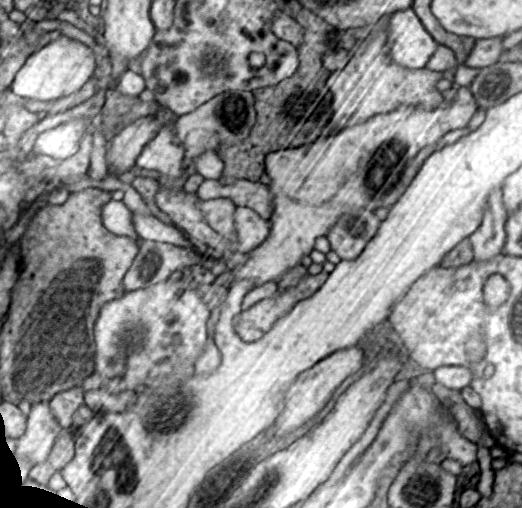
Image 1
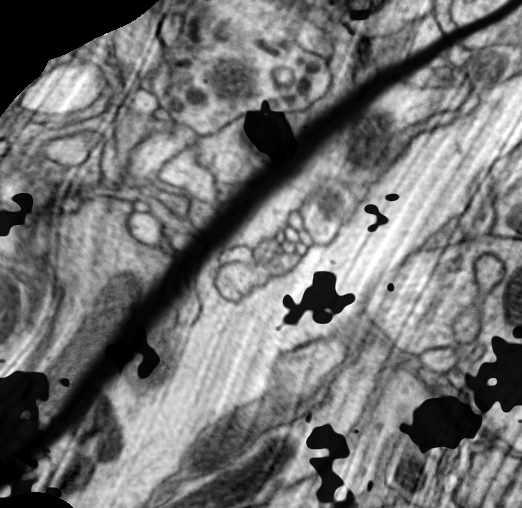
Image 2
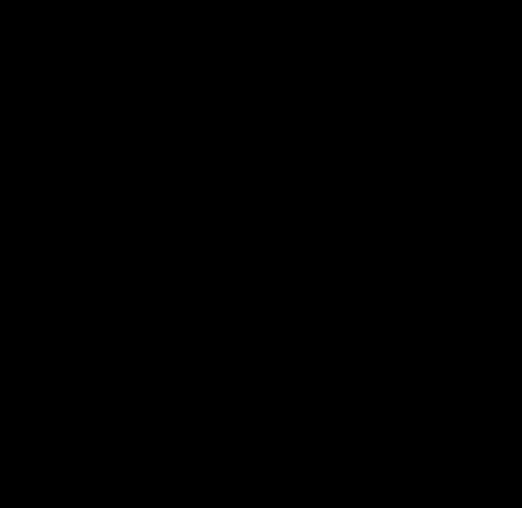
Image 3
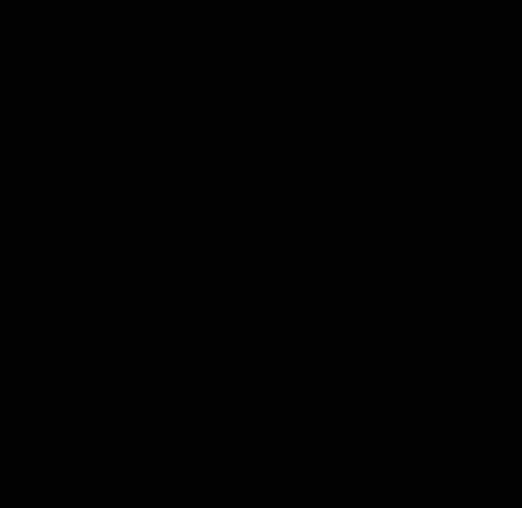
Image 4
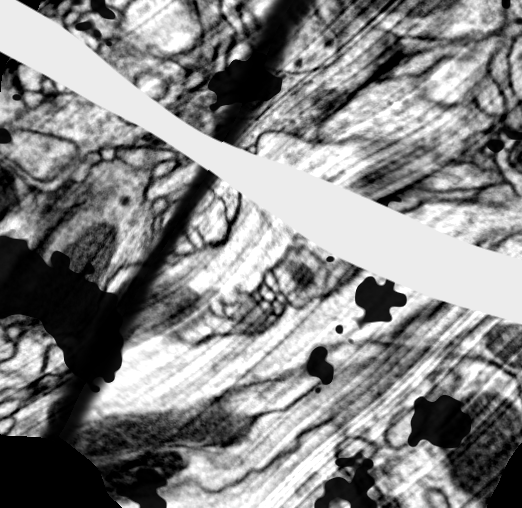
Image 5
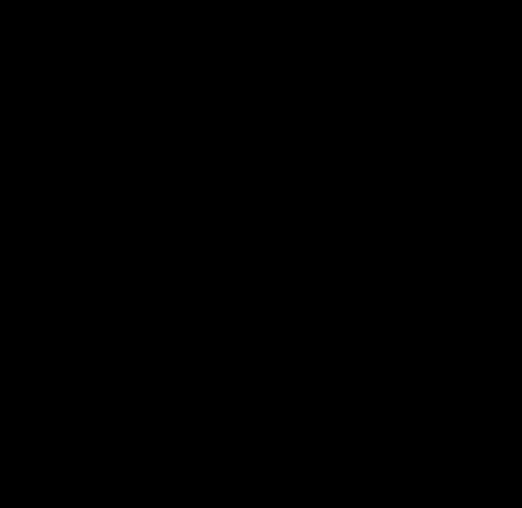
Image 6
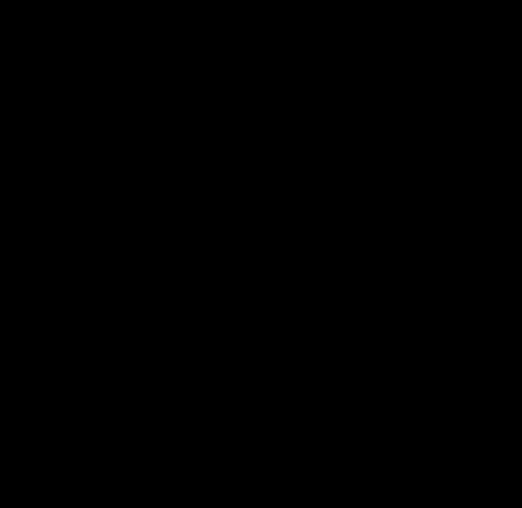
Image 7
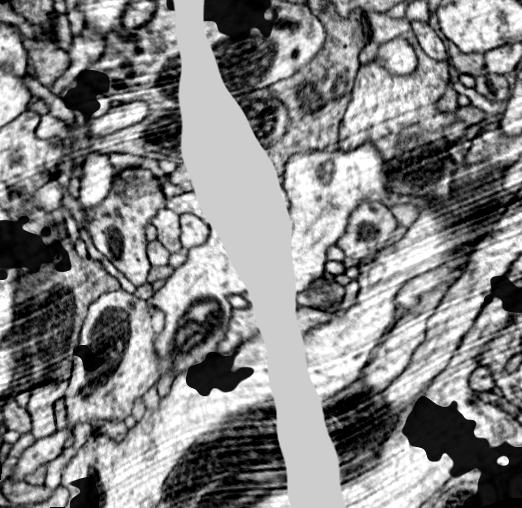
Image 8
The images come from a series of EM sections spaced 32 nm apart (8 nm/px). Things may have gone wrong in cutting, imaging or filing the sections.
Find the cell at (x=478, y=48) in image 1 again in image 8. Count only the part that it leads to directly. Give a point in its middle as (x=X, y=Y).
(x=500, y=62)

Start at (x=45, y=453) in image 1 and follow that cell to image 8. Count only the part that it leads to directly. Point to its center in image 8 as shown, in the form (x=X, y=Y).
(x=42, y=406)

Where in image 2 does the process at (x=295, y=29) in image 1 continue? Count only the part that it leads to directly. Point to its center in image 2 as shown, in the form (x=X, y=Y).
(x=310, y=38)

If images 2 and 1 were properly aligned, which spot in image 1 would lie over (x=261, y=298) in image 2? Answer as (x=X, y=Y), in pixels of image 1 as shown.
(x=286, y=327)

